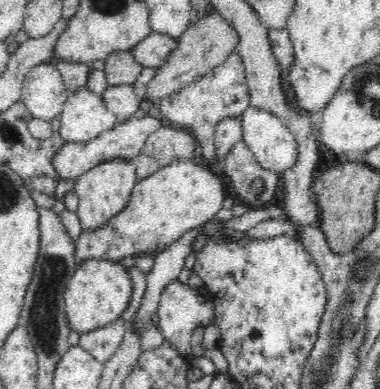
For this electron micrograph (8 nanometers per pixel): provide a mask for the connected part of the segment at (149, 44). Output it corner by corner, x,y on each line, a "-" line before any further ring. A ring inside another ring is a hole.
151,32
149,37
139,41
131,49
131,52
133,52
133,56
139,65
157,68
167,61
167,57
175,49
175,45
177,45
177,39
167,34

